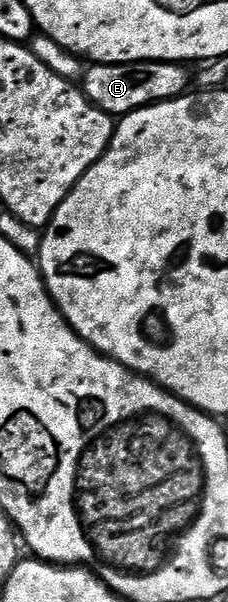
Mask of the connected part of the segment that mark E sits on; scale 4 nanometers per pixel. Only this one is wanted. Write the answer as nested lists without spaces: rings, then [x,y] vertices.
[[[176,61],[93,64],[82,75],[81,89],[97,108],[114,118],[120,118],[135,109],[184,95],[190,89],[189,72],[186,68],[186,65]]]

